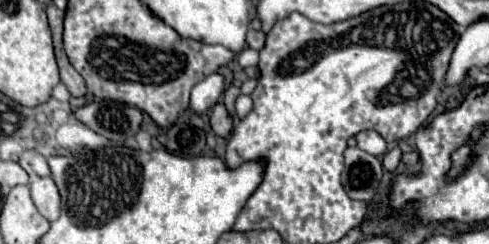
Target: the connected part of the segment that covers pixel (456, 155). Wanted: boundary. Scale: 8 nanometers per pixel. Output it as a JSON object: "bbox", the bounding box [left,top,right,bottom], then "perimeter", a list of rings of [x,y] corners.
{"bbox":[449,144,471,176],"perimeter":[[[465,144],[457,152],[453,152],[453,168],[449,176],[457,176],[463,170],[463,166],[469,162],[469,152],[471,152],[471,144]]]}

